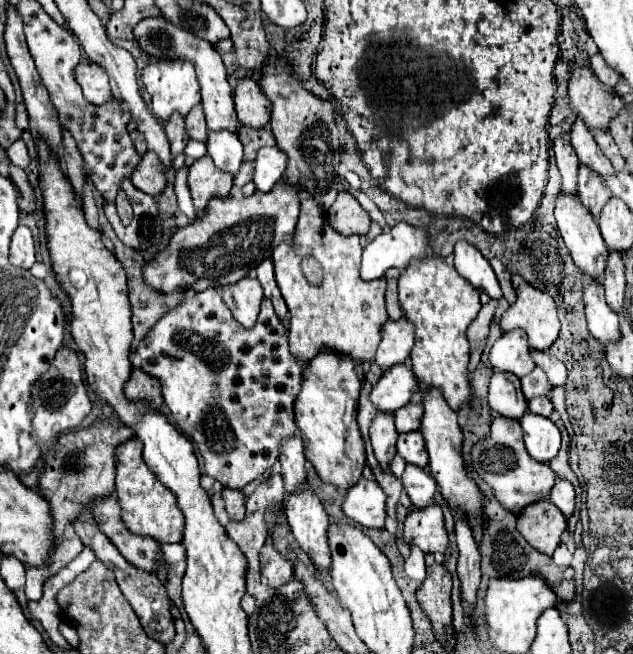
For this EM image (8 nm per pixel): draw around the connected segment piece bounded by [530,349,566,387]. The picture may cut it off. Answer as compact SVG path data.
M534 349L530 351L530 355L532 355L534 363L548 373L548 379L550 379L550 383L552 383L554 387L566 383L566 367L564 367L564 363L562 363L560 359L552 357L552 355L546 353L546 351L534 351Z

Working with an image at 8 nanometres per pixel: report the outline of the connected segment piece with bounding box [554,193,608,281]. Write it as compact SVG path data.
M560 193L556 199L556 223L558 229L562 233L562 239L566 243L566 247L572 253L574 263L580 267L580 271L594 281L600 281L604 275L604 267L606 267L606 257L608 257L608 247L604 245L604 239L600 235L600 227L594 219L594 215L580 203L578 195L564 195Z

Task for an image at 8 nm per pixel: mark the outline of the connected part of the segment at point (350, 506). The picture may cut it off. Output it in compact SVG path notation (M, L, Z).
M360 479L352 489L348 489L344 499L344 513L352 521L368 529L382 529L386 519L386 495L376 481Z

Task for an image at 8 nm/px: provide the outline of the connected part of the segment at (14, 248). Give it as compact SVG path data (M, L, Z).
M18 225L18 229L14 231L8 259L12 265L22 269L30 269L34 265L34 239L26 225Z

